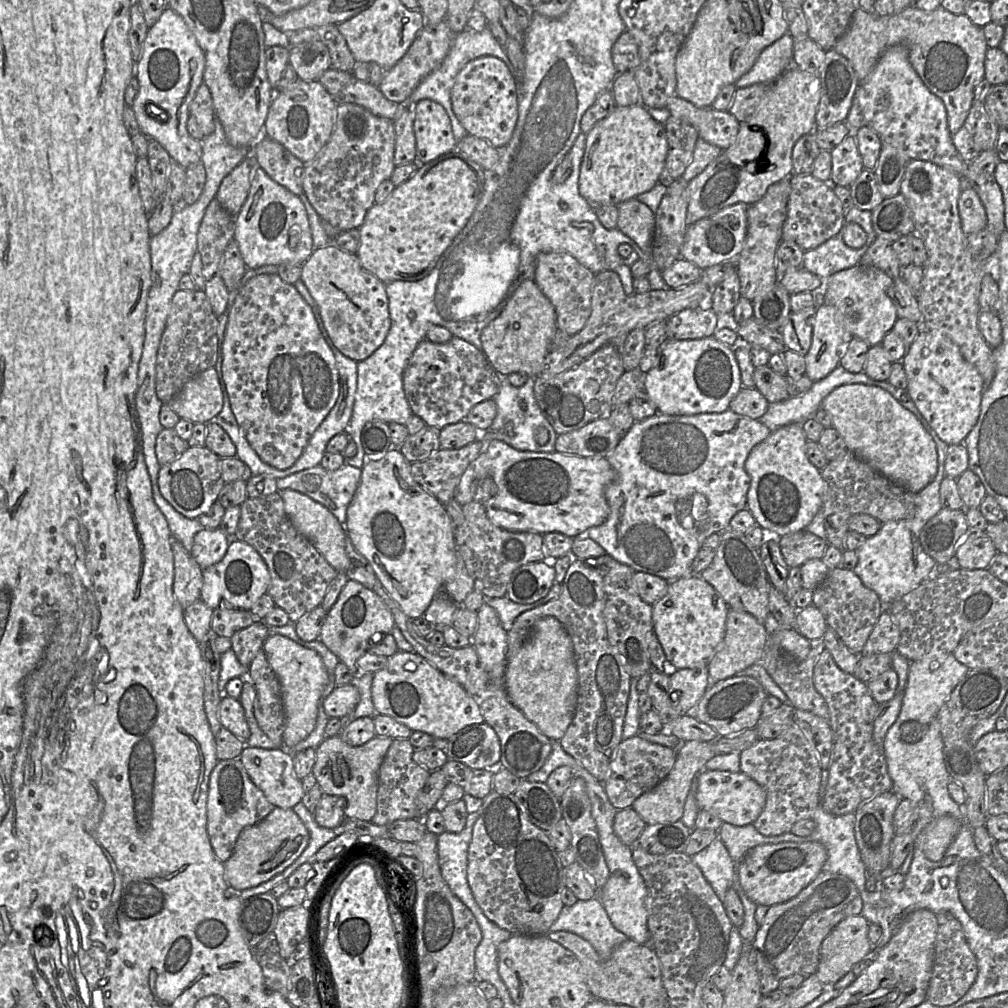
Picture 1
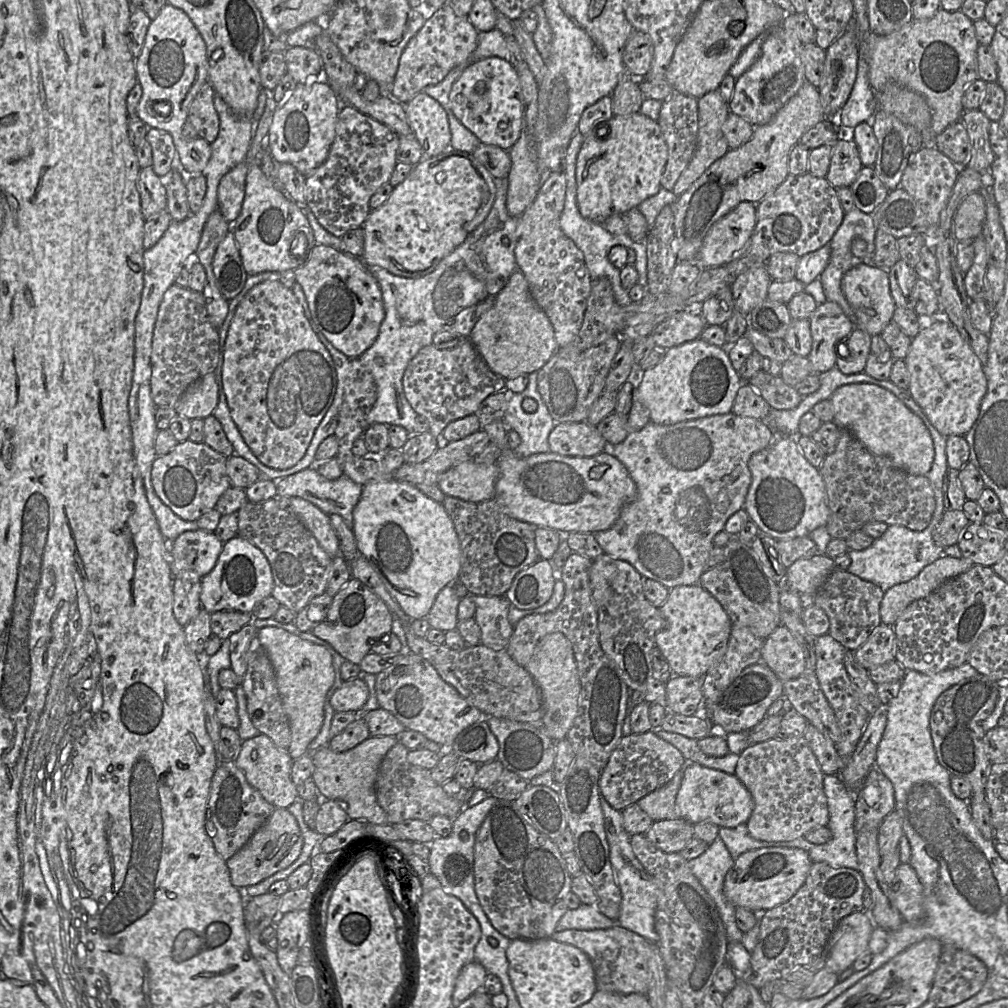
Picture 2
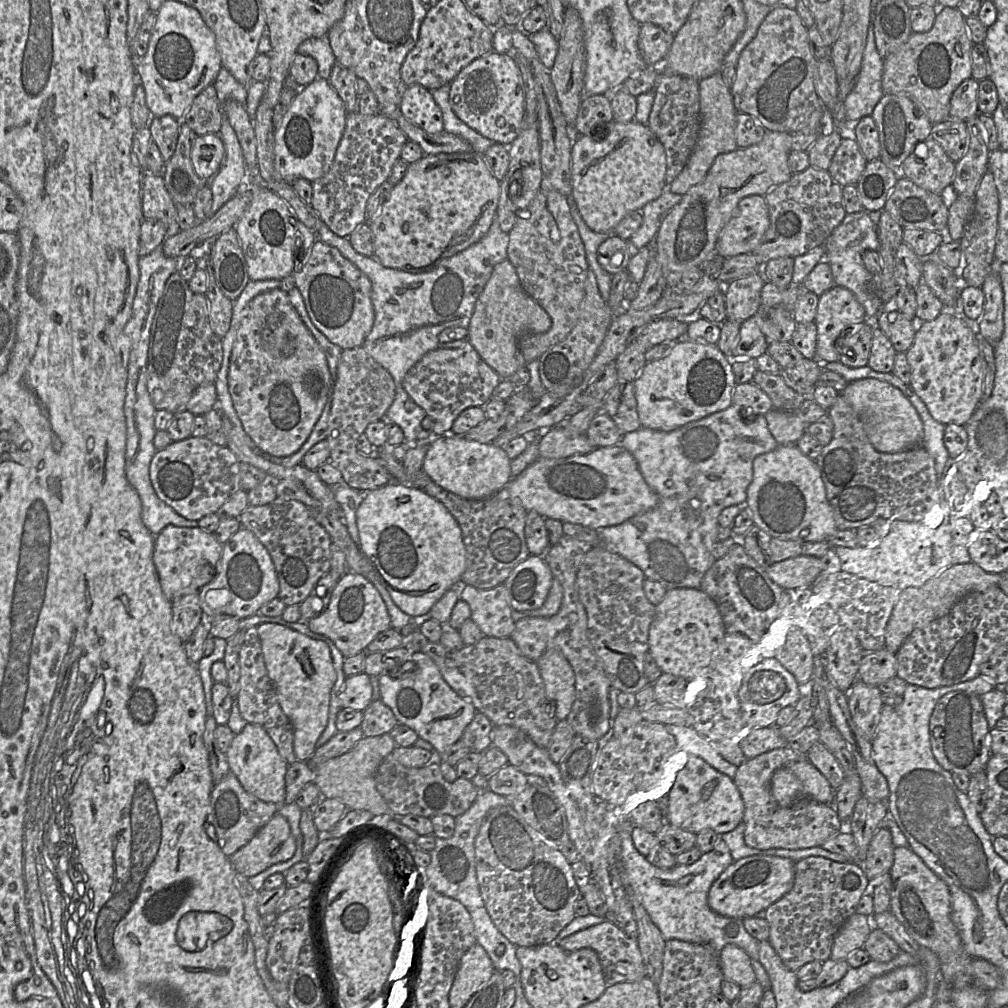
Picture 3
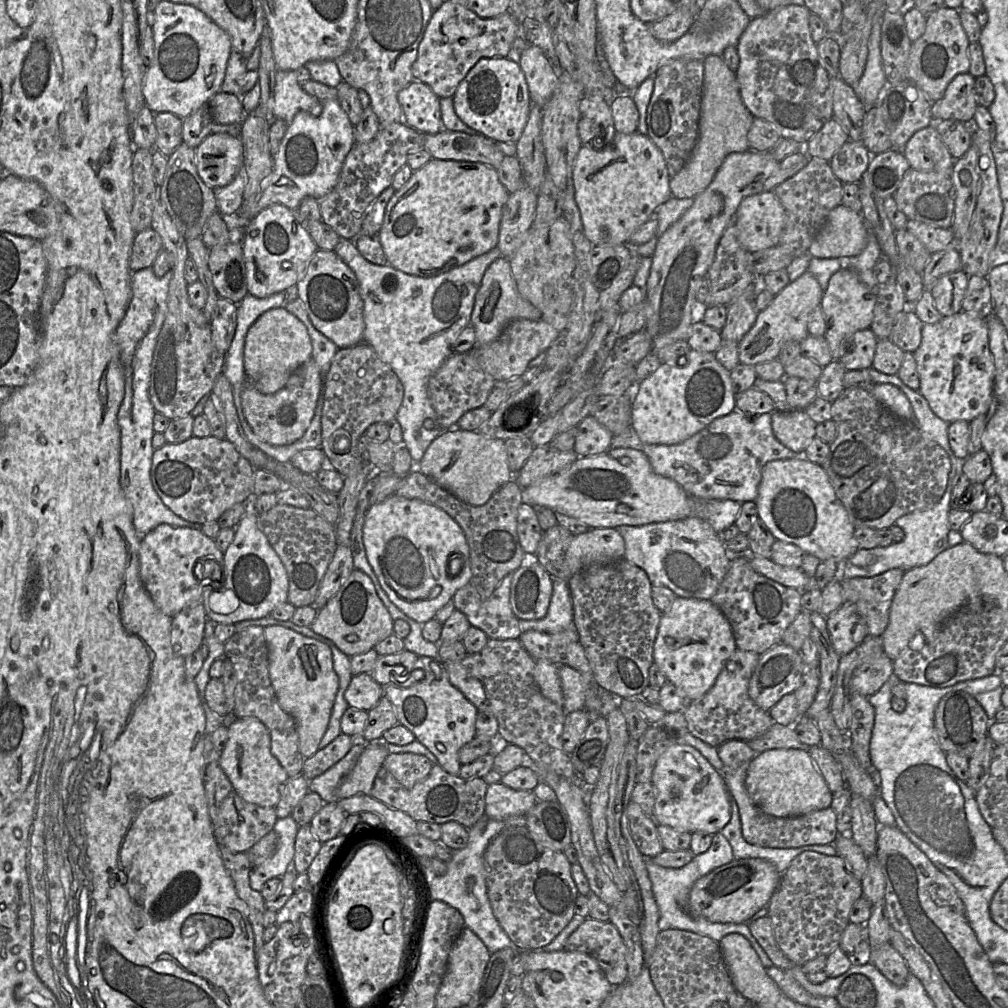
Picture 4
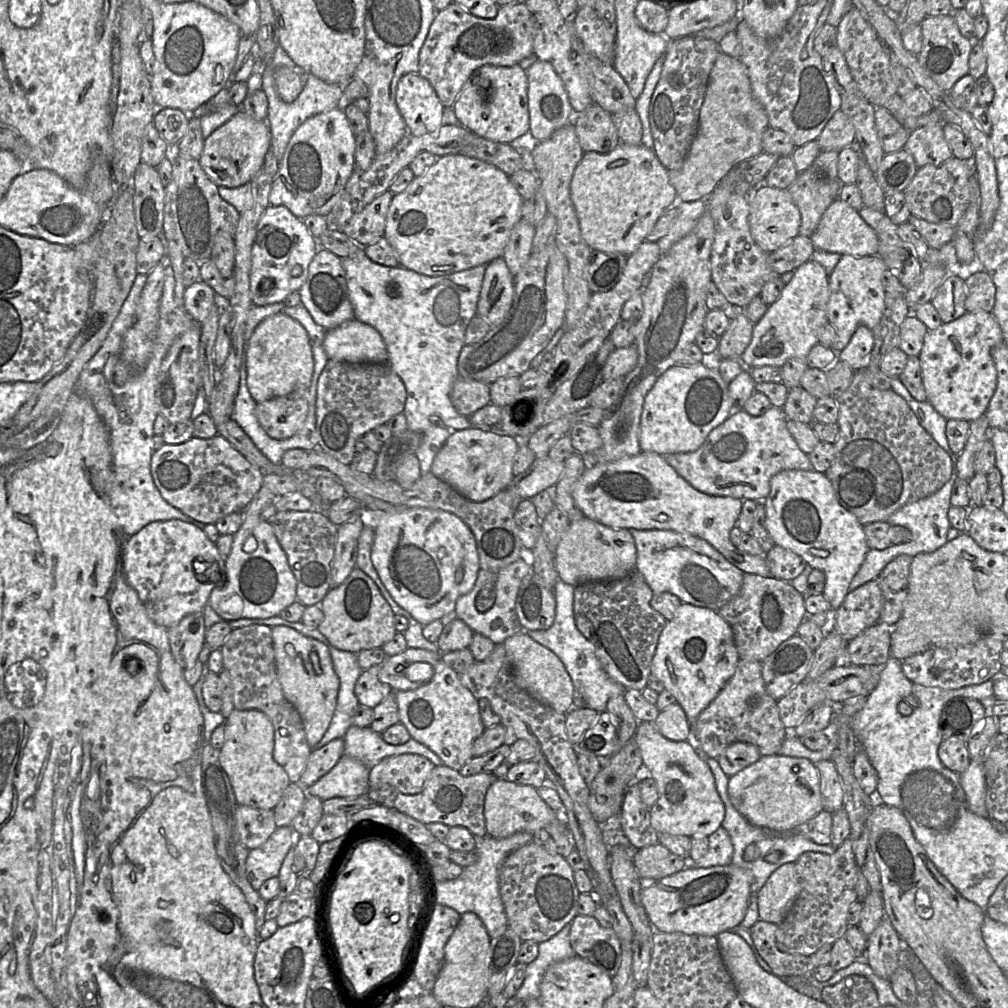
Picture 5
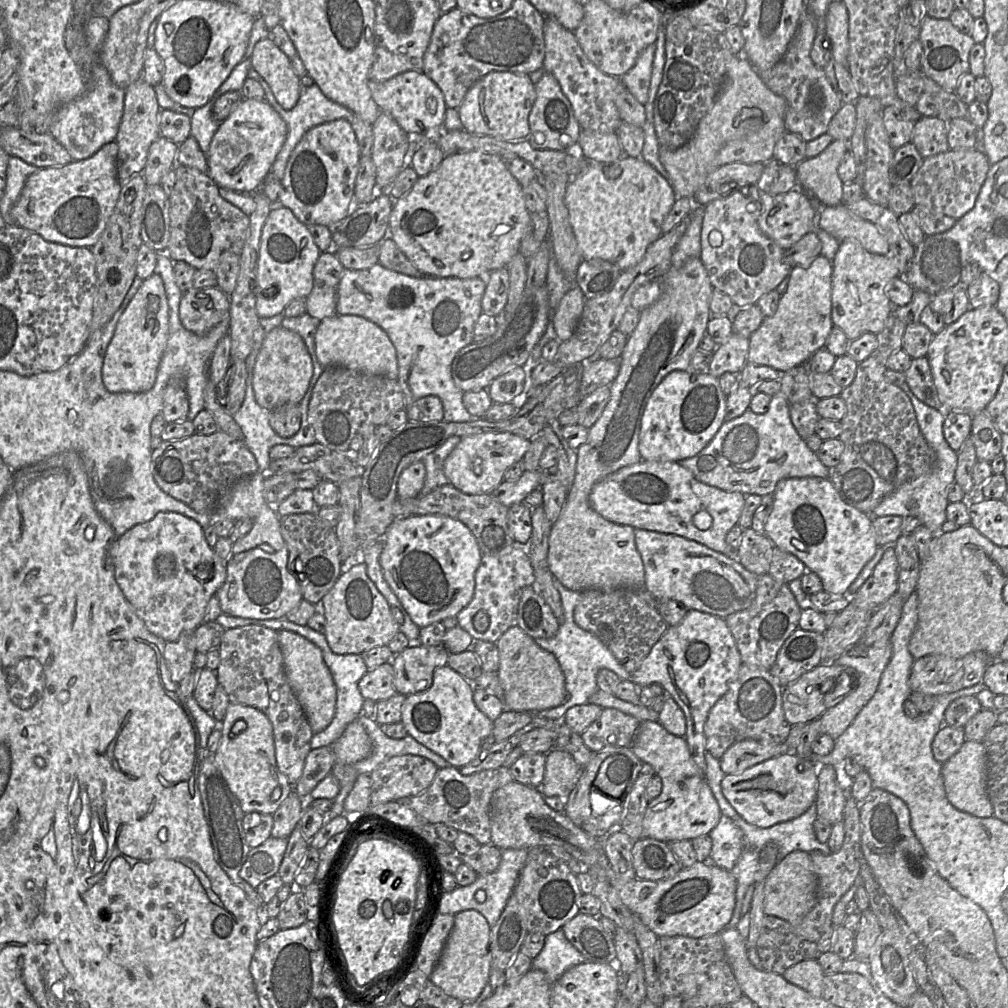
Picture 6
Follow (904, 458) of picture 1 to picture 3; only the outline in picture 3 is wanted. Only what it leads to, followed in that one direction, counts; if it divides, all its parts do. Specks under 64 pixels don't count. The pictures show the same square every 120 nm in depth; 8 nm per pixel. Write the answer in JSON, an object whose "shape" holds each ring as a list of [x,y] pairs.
{"shape":[[[867,378],[849,382],[840,393],[861,418],[873,447],[882,453],[898,453],[923,446],[922,420],[906,396],[886,381]]]}

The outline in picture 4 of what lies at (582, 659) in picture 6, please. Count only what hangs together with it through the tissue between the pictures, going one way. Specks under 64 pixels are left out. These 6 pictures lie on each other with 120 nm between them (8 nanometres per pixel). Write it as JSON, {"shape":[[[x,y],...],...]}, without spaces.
{"shape":[[[553,579],[553,593],[547,615],[539,620],[519,620],[522,633],[533,630],[554,634],[567,629],[573,622],[573,606],[568,582]]]}

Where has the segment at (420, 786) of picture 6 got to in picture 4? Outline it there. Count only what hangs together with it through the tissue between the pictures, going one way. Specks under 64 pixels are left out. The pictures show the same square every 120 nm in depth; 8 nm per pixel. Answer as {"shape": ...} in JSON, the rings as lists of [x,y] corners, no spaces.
{"shape":[[[389,753],[383,767],[405,788],[411,789],[430,773],[433,764],[421,754]]]}

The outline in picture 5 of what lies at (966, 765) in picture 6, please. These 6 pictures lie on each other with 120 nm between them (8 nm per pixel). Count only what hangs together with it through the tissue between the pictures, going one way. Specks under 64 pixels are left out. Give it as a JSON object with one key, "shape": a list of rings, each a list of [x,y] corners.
{"shape":[[[970,761],[968,768],[959,774],[959,780],[965,792],[969,809],[977,816],[991,821],[985,804],[984,763]]]}

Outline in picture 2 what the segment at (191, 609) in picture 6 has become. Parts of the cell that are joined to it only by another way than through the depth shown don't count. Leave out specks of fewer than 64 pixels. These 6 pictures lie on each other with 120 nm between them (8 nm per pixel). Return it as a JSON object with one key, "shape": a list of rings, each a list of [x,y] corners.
{"shape":[[[202,529],[188,530],[170,542],[170,565],[174,578],[184,573],[199,577],[209,574],[222,552],[224,542],[214,533]]]}

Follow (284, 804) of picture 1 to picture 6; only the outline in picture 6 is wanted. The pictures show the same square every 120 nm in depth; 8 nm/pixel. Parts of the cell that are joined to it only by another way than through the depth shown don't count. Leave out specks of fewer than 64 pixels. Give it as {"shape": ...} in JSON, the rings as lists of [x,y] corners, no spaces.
{"shape":[[[229,703],[219,729],[220,744],[212,756],[244,814],[259,812],[272,815],[293,792],[293,786],[278,769],[269,719],[255,707]]]}

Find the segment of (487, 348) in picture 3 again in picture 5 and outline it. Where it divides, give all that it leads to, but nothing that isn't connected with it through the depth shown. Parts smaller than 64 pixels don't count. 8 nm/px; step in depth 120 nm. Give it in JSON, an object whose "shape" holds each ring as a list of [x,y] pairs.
{"shape":[[[503,259],[488,263],[477,303],[477,315],[492,327],[500,324],[509,312],[514,297],[514,277]]]}

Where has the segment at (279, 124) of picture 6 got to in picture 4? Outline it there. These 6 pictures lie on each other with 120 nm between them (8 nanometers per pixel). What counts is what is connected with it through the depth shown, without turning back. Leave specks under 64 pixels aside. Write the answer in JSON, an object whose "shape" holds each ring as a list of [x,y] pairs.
{"shape":[[[227,133],[208,135],[195,151],[198,174],[212,189],[229,185],[244,165],[241,138]]]}

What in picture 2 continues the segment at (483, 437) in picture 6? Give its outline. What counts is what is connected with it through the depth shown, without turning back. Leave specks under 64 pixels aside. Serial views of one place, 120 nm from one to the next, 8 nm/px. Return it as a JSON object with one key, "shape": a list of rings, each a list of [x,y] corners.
{"shape":[[[470,460],[440,475],[437,486],[445,495],[479,503],[494,498],[498,477],[497,464],[478,464]]]}

